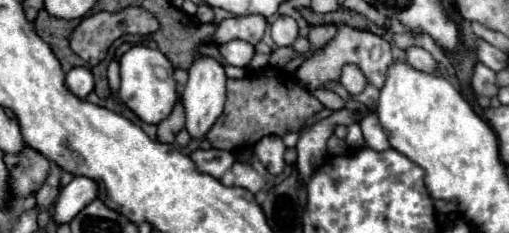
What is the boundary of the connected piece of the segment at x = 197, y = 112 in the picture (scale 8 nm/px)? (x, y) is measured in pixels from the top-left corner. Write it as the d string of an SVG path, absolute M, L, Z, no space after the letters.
M202 55L202 57L194 59L194 63L188 69L188 75L190 75L190 79L180 93L180 99L182 99L184 109L186 109L186 129L188 129L190 137L202 139L224 109L226 79L228 77L224 73L224 67L214 57L208 57L208 55Z

